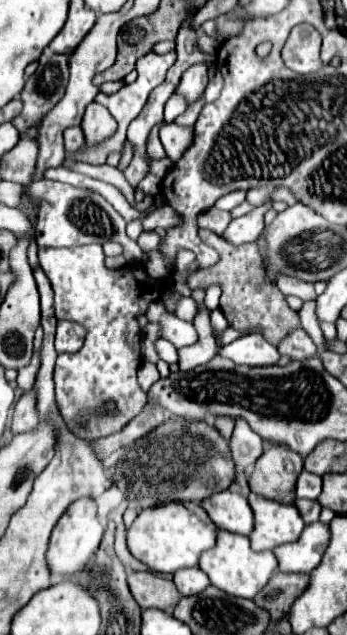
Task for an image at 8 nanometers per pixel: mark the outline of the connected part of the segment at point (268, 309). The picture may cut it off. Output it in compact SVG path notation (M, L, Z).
M199 230L199 238L217 250L219 262L209 268L199 268L191 274L191 288L205 288L207 284L221 284L221 312L225 314L231 328L247 334L249 330L259 328L261 334L271 342L277 344L295 324L299 324L299 318L295 310L291 310L285 304L285 298L281 290L273 284L267 284L267 278L263 276L263 264L259 264L259 252L255 244L243 244L243 246L231 246L221 236Z

